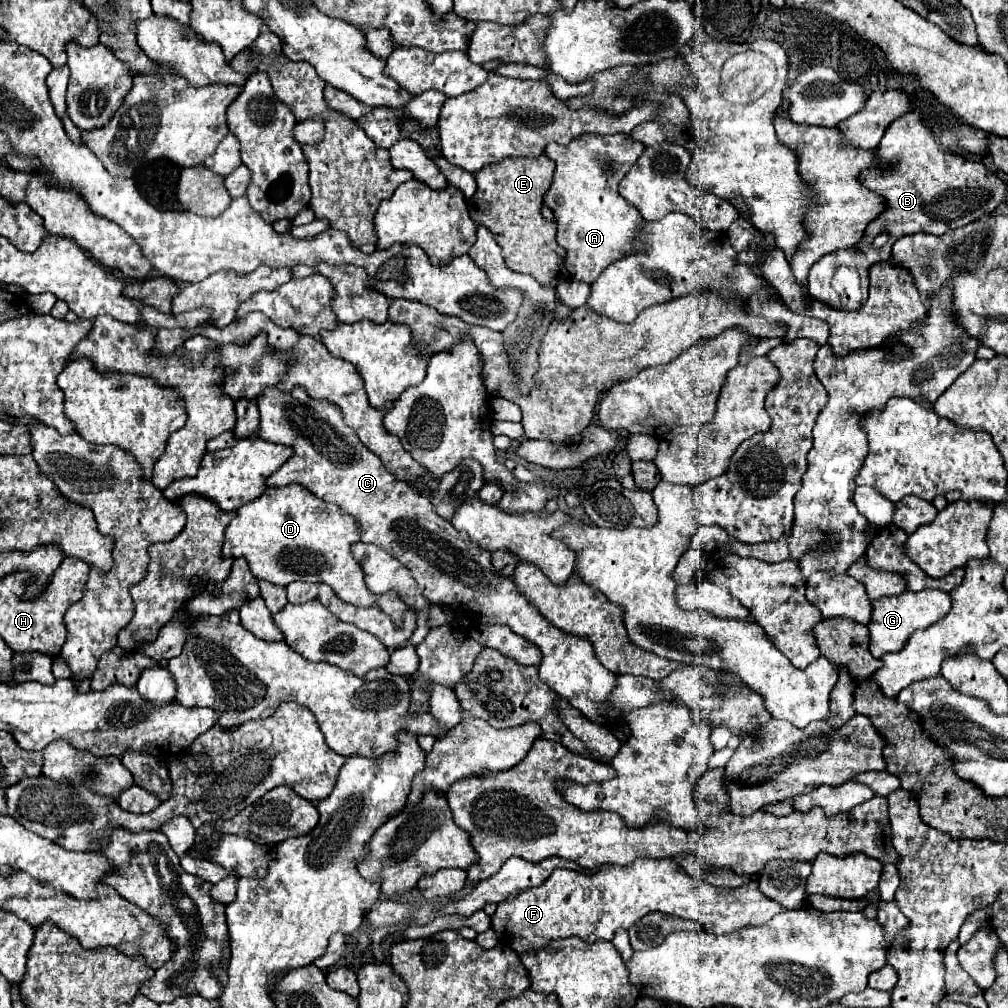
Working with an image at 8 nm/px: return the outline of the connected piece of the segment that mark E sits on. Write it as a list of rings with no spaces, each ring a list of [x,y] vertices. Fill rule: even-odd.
[[[546,156],[504,158],[496,164],[488,164],[474,174],[478,190],[468,200],[468,210],[476,224],[486,226],[494,234],[510,270],[532,274],[542,286],[556,288],[570,276],[564,266],[566,250],[556,242],[556,222],[546,220],[540,212],[542,198],[552,184],[552,176],[554,164]]]

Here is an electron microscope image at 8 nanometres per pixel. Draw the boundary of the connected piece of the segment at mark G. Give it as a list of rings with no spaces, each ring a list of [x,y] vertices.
[[[920,590],[920,592],[902,592],[898,596],[880,598],[872,602],[872,620],[868,624],[870,630],[870,652],[874,658],[880,658],[888,652],[898,652],[910,634],[918,628],[926,628],[938,622],[942,616],[948,614],[952,606],[950,594],[942,590]]]

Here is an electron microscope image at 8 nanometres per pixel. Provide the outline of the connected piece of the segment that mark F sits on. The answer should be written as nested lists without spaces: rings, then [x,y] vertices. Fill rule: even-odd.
[[[638,858],[632,864],[626,866],[600,866],[598,872],[594,874],[582,874],[576,870],[568,868],[556,868],[552,876],[530,890],[522,890],[516,896],[508,896],[508,900],[498,904],[496,914],[492,916],[492,928],[496,930],[500,942],[508,948],[514,948],[518,954],[542,948],[550,940],[560,940],[560,938],[570,938],[578,936],[586,942],[596,942],[598,938],[602,940],[612,940],[614,932],[618,928],[630,928],[634,926],[642,916],[648,912],[664,912],[680,918],[692,918],[704,926],[704,930],[714,932],[714,934],[730,934],[736,932],[748,924],[766,924],[782,912],[782,906],[778,902],[768,900],[760,890],[758,882],[750,880],[742,888],[716,888],[704,880],[698,880],[680,868],[672,860],[652,860],[652,858]]]

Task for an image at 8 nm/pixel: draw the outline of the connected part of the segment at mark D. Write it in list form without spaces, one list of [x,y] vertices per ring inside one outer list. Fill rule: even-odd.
[[[290,484],[268,488],[262,496],[236,510],[236,516],[226,526],[222,558],[246,558],[258,580],[270,580],[280,586],[294,580],[328,584],[344,602],[354,606],[378,604],[396,624],[400,624],[402,614],[408,608],[396,592],[372,594],[366,588],[362,568],[350,552],[350,546],[358,540],[358,524],[352,516],[342,514],[336,504],[316,498],[302,486]]]

